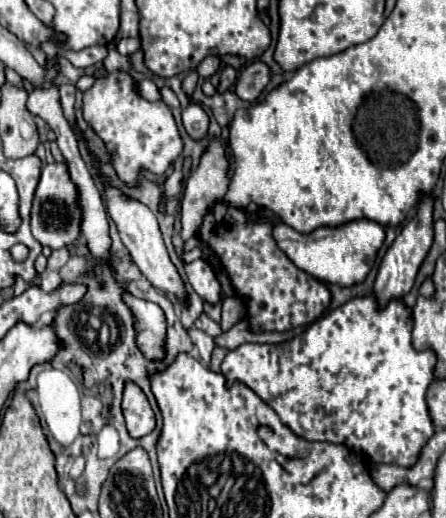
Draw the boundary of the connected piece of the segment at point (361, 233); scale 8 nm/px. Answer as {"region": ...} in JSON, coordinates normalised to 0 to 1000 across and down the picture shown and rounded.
{"region":[[[794,425],[758,440],[709,440],[695,452],[673,452],[628,429],[628,436],[619,436],[614,444],[614,459],[628,483],[637,483],[637,490],[646,490],[646,498],[655,498],[655,506],[673,521],[735,548],[789,552],[798,544],[812,544],[839,514],[843,490],[861,471],[861,440],[834,425]]]}

